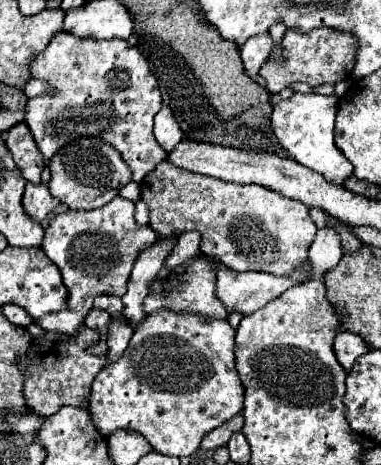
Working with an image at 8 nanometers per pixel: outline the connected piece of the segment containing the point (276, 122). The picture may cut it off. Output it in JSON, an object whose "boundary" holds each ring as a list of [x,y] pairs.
{"boundary":[[[293,94],[273,108],[273,132],[283,150],[299,164],[319,172],[327,182],[343,186],[345,178],[353,176],[353,164],[337,150],[333,140],[333,122],[337,112],[337,96],[321,94]]]}

